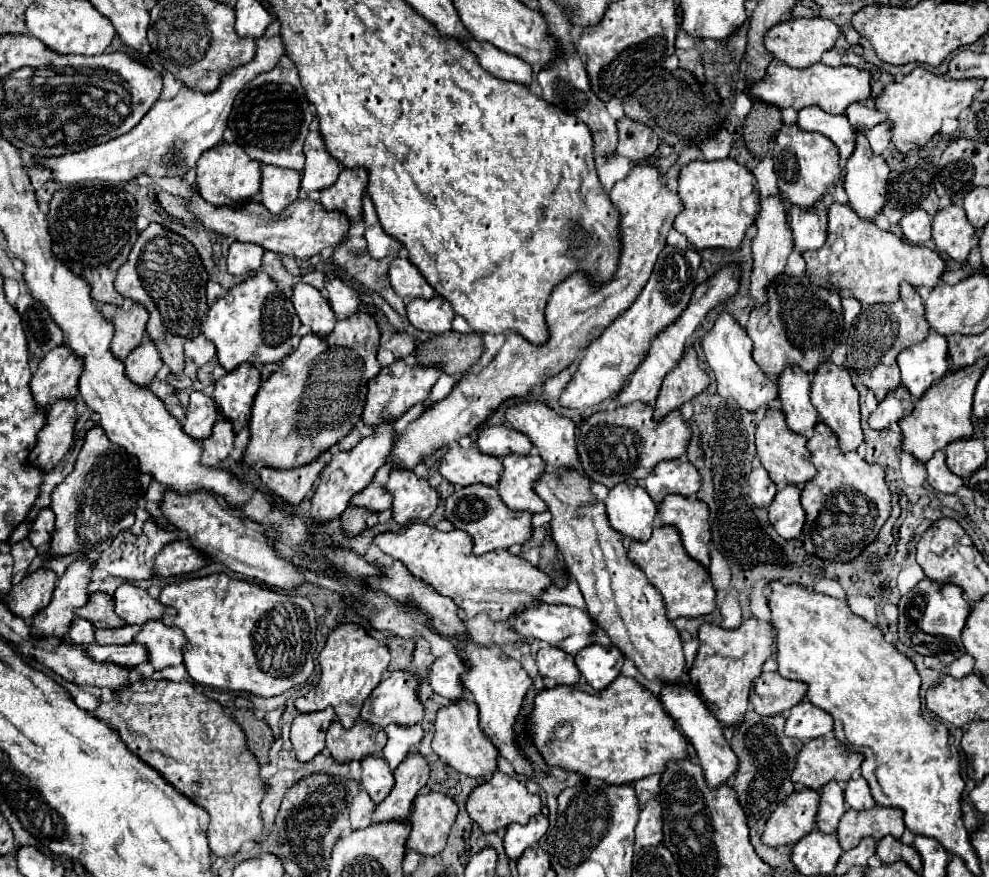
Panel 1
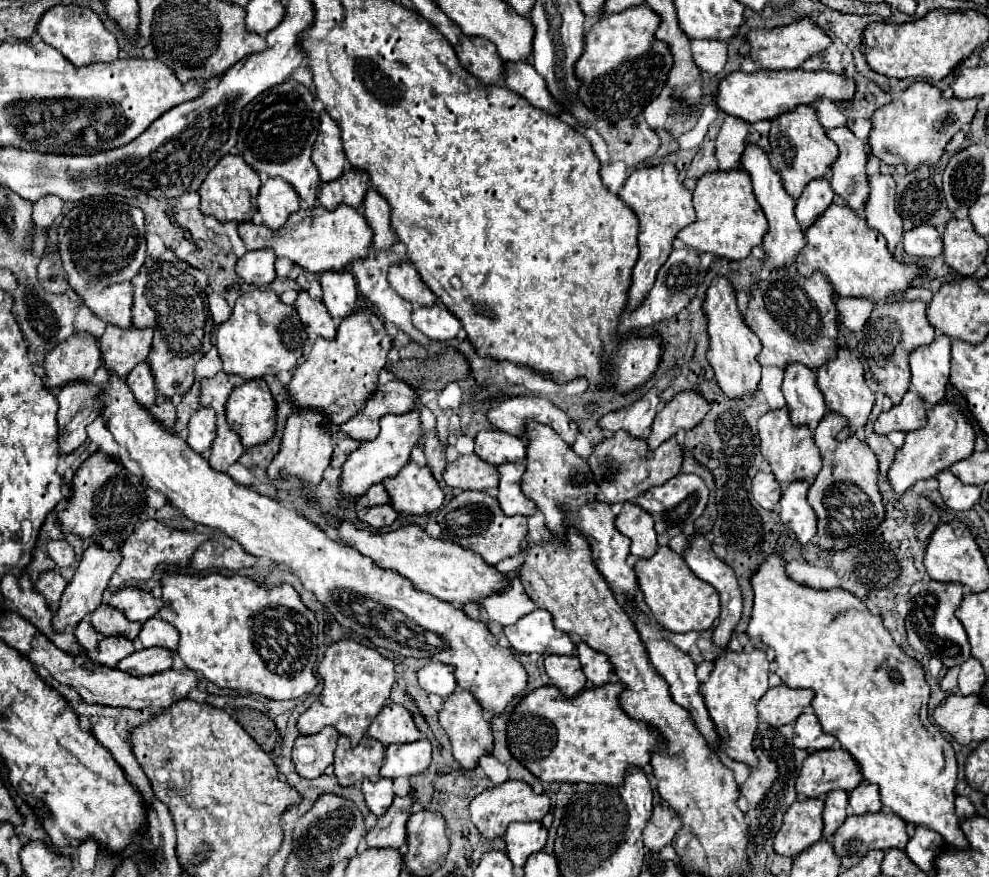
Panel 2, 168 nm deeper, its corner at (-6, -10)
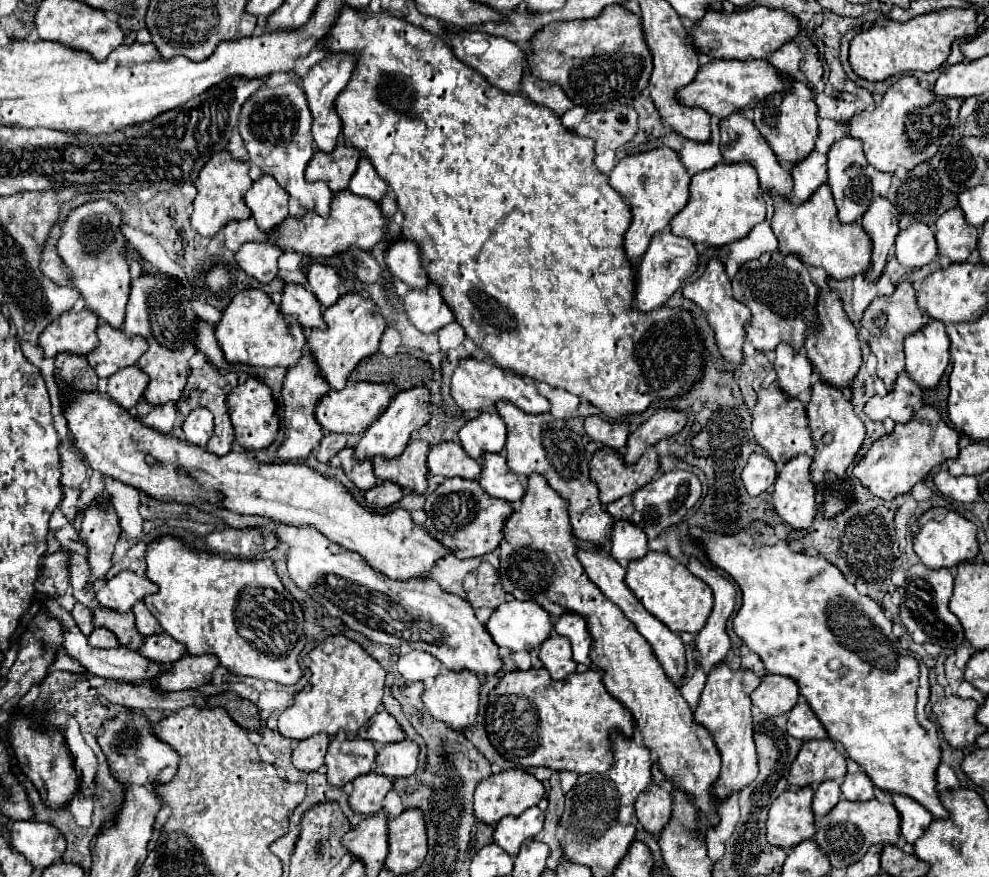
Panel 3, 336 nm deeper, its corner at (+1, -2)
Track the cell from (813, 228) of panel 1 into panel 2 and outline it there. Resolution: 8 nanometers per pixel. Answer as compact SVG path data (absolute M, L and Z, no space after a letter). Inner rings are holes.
M827 176L817 178L815 182L809 182L805 186L803 194L797 200L797 208L795 208L795 216L803 230L807 230L815 222L815 218L827 210L833 196L835 194L833 194L833 188L829 186Z

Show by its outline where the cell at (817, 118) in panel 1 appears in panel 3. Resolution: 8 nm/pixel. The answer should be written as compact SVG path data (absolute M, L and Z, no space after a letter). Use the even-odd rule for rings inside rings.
M850 136L836 140L828 150L828 186L832 188L834 202L838 206L840 222L856 222L872 202L870 178L864 174L868 162L862 152L862 142Z

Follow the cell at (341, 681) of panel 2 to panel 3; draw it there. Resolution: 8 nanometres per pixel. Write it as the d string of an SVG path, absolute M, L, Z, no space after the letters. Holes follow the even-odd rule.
M342 634L328 636L308 654L308 658L312 678L306 688L294 696L294 704L280 714L280 734L304 740L318 732L334 736L338 730L344 730L346 738L356 738L358 730L378 712L378 706L382 704L384 668L358 642L348 640Z

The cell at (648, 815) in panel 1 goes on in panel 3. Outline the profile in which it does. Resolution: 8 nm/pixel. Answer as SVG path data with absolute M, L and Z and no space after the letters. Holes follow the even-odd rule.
M650 784L636 800L636 816L640 826L650 834L660 834L672 814L672 796L656 784Z

